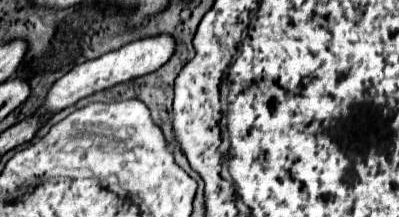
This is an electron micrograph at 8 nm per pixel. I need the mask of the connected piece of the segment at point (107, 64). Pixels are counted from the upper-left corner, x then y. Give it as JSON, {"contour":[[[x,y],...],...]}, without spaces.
{"contour":[[[156,35],[156,37],[132,41],[132,43],[120,47],[116,51],[110,51],[110,53],[98,57],[98,59],[86,61],[86,63],[74,67],[70,73],[66,73],[66,77],[62,77],[60,81],[56,81],[56,85],[52,85],[52,89],[48,91],[48,97],[46,97],[44,105],[36,113],[46,113],[46,111],[58,113],[64,107],[74,105],[82,97],[88,97],[92,93],[110,89],[110,87],[114,87],[118,83],[126,83],[126,81],[144,77],[148,73],[154,73],[162,65],[166,65],[170,61],[170,57],[174,55],[174,51],[176,51],[174,37],[170,37],[170,35]]]}

